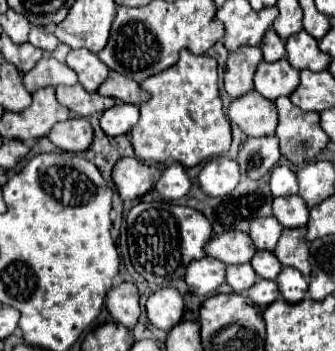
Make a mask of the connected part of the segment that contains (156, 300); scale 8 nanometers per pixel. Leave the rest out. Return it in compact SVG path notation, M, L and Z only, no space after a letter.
M159 289L155 291L145 305L147 317L149 321L163 331L171 331L181 319L183 319L183 311L185 311L185 303L183 297L177 289Z

